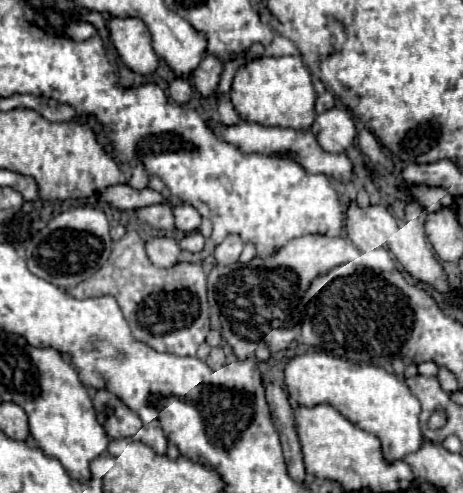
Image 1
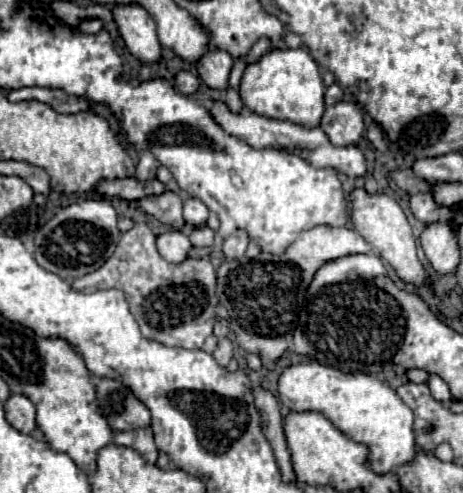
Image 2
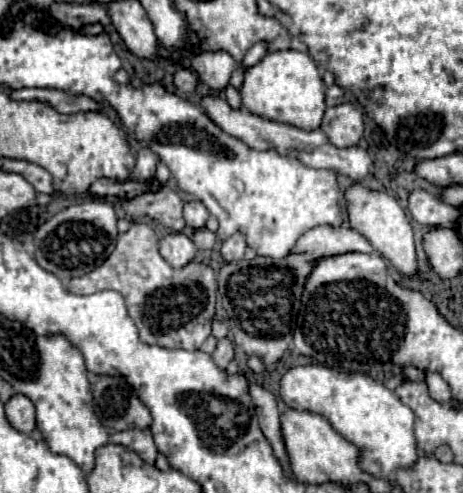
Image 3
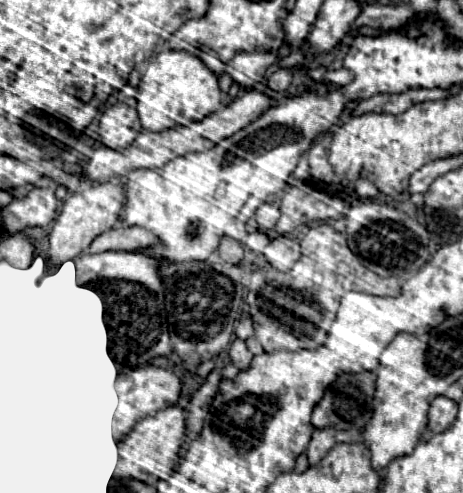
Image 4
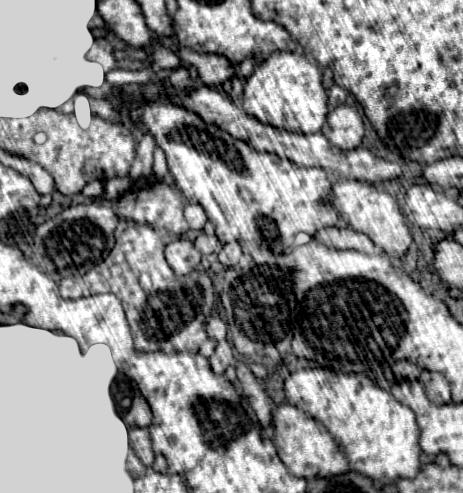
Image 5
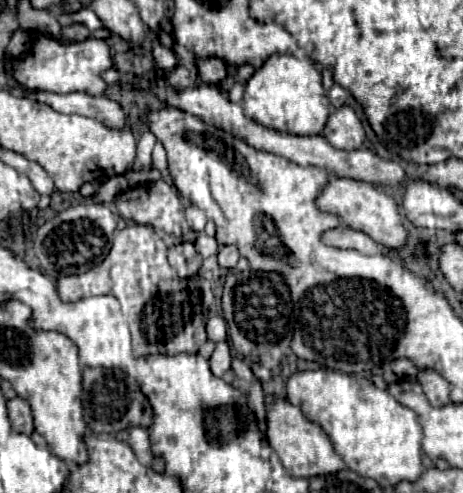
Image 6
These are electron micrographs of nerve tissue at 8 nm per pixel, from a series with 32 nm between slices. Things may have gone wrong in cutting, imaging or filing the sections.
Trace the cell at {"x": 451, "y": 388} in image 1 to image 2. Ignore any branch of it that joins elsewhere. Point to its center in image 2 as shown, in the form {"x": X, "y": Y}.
{"x": 440, "y": 391}

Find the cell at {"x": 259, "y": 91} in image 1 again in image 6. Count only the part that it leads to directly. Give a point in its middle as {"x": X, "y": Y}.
{"x": 286, "y": 95}

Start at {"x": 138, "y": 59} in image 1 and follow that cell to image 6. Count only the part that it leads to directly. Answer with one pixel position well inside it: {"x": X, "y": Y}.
{"x": 120, "y": 15}

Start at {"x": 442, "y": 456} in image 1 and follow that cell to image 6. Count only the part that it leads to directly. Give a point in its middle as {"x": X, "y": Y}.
{"x": 455, "y": 492}

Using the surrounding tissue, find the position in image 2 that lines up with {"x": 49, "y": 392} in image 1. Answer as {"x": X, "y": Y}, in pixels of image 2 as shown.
{"x": 57, "y": 384}

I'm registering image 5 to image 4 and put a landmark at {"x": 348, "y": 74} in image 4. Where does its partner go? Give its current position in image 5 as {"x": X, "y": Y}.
{"x": 114, "y": 74}

